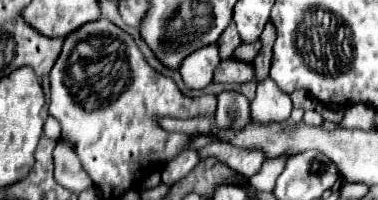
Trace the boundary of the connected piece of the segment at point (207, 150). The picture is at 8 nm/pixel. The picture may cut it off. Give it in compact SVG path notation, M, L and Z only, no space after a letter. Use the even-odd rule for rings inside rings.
M207 144L205 148L201 148L201 158L207 156L215 156L221 162L225 162L229 168L235 168L239 174L243 174L245 178L251 178L253 174L257 174L261 170L263 160L263 152L255 152L249 148L235 148L231 144Z

